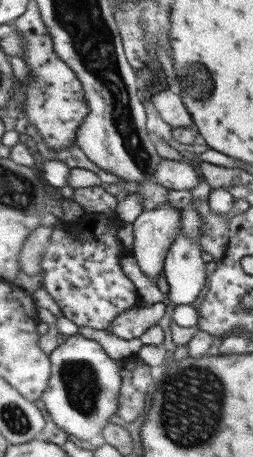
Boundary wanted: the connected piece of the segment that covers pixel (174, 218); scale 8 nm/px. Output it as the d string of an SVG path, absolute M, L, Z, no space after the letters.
M165 202L152 210L142 211L131 224L134 259L142 273L156 282L164 271L164 261L174 236L182 229L182 213L178 207Z

